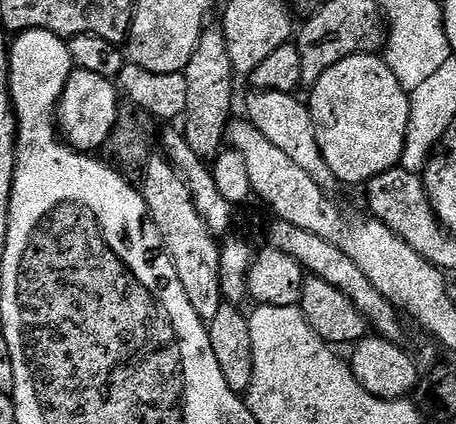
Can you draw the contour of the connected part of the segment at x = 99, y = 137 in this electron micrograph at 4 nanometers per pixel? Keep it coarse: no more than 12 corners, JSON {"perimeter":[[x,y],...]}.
{"perimeter":[[74,68],[55,113],[64,143],[104,149],[118,85]]}

